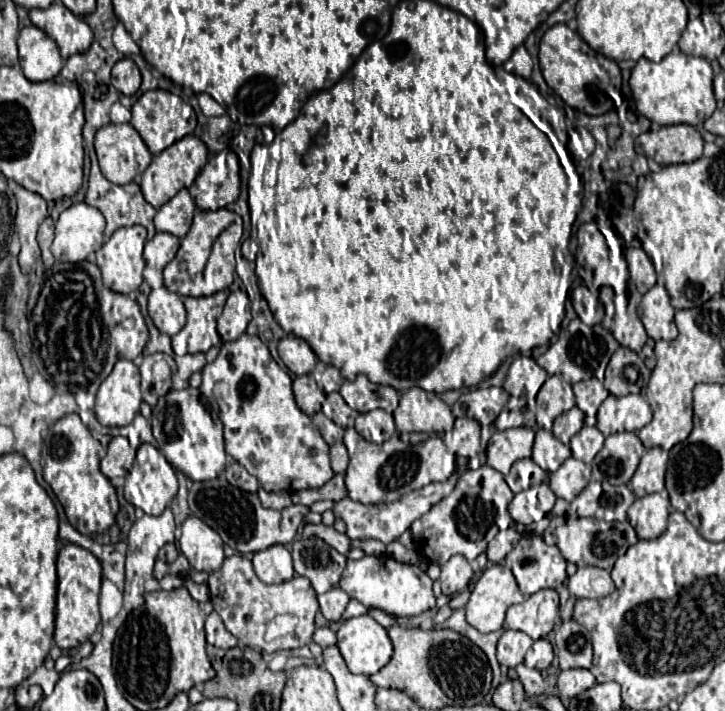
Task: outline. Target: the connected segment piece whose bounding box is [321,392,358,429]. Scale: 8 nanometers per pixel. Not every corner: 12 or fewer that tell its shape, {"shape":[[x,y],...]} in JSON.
{"shape":[[339,392],[328,394],[321,410],[344,429],[353,427],[358,412]]}

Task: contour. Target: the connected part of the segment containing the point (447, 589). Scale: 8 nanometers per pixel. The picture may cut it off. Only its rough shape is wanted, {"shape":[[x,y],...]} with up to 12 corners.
{"shape":[[450,557],[440,573],[448,597],[468,587],[474,571],[466,557]]}

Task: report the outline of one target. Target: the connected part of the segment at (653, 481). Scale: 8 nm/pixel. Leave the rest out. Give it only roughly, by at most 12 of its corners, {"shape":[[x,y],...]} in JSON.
{"shape":[[652,447],[630,487],[636,497],[664,489],[668,453]]}

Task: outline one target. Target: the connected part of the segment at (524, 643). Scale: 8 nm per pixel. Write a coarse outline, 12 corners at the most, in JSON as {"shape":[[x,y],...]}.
{"shape":[[506,629],[498,641],[498,661],[514,669],[524,661],[532,639]]}

